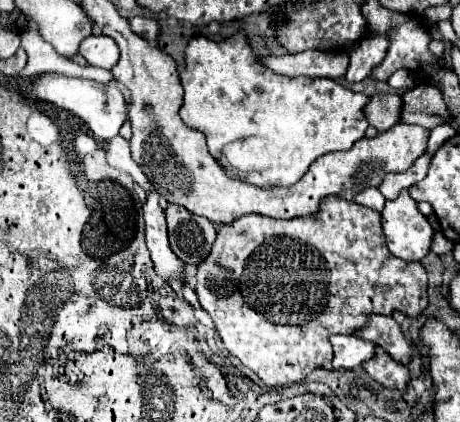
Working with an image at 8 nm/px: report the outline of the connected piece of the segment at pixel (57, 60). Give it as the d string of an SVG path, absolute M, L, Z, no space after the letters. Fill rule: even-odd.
M27 30L21 34L21 46L29 54L29 62L19 74L22 77L37 76L41 72L61 72L67 76L89 78L89 80L97 80L103 84L115 82L115 76L109 70L93 68L93 66L79 66L79 64L67 60L65 56L57 54L55 48L51 48L49 42L45 42L41 38L41 34L35 30Z

